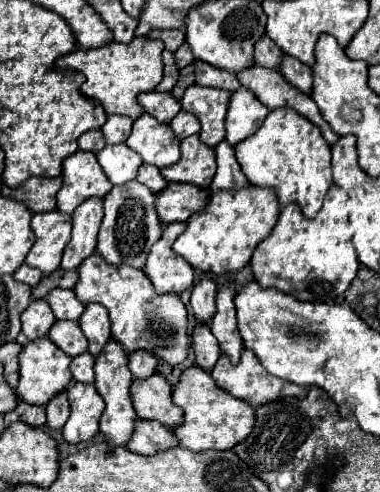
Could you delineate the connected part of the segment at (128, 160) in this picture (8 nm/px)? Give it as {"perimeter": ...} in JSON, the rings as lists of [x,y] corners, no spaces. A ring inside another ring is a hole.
{"perimeter":[[[125,143],[105,145],[97,153],[97,161],[113,185],[123,185],[135,179],[137,169],[143,163],[141,157],[133,149],[129,149]]]}

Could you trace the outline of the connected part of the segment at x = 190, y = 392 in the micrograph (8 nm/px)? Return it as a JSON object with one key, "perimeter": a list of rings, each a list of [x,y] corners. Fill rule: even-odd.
{"perimeter":[[[193,365],[185,369],[179,377],[179,383],[173,389],[173,403],[183,409],[183,423],[173,427],[173,435],[179,441],[179,447],[189,451],[207,451],[207,449],[233,449],[249,431],[253,431],[253,407],[229,395],[217,383],[211,379],[207,371],[201,371],[201,367]]]}

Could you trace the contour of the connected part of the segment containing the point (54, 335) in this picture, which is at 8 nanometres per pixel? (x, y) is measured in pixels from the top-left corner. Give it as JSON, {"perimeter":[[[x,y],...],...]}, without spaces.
{"perimeter":[[[55,321],[49,331],[49,339],[69,357],[77,357],[87,351],[87,339],[77,321]]]}

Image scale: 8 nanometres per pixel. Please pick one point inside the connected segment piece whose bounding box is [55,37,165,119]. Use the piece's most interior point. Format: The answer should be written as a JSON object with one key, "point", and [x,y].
{"point":[116,73]}

